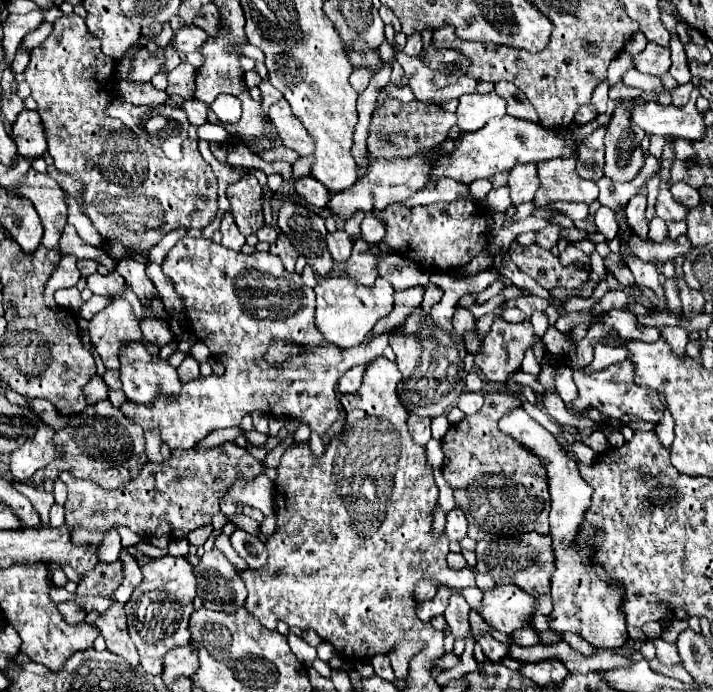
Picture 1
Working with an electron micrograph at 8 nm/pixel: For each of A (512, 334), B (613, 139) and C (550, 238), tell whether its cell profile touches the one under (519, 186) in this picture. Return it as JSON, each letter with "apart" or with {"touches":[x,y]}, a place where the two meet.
{"A":"apart","B":"apart","C":"apart"}

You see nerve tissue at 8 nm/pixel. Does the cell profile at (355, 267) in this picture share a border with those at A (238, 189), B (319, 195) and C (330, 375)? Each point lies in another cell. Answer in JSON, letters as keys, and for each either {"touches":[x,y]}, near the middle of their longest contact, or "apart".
{"A":"apart","B":"apart","C":"apart"}

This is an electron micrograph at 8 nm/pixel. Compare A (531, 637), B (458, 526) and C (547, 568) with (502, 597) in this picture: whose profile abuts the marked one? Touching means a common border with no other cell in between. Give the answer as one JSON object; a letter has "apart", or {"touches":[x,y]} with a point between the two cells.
{"A":{"touches":[520,629]},"B":"apart","C":{"touches":[527,593]}}

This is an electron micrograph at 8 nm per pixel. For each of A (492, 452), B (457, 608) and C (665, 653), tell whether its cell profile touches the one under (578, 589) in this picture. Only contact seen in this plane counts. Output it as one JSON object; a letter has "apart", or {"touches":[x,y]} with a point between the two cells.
{"A":{"touches":[533,455]},"B":"apart","C":"apart"}

